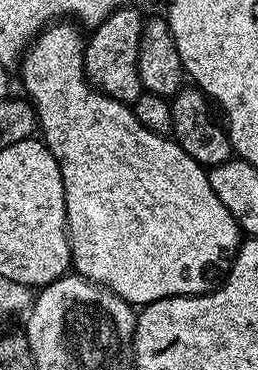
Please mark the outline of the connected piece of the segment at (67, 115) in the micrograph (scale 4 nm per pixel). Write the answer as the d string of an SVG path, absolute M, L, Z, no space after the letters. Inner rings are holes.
M55 21L38 32L38 36L26 48L26 54L20 60L22 87L27 91L25 94L28 96L28 102L32 104L34 114L38 117L37 130L40 132L40 138L46 144L47 149L53 151L56 161L60 165L60 173L64 181L64 201L66 202L66 233L70 236L70 261L73 270L83 279L91 279L93 283L106 287L112 293L119 295L124 302L131 305L155 303L161 299L170 299L173 295L203 294L202 270L205 267L212 266L213 263L220 262L222 251L234 253L240 246L238 223L232 217L232 213L228 213L224 201L220 201L220 197L216 197L216 193L212 193L207 168L196 162L192 157L188 157L188 153L184 153L182 146L173 138L157 135L148 129L144 129L144 125L140 125L140 121L136 121L133 110L127 104L116 101L100 91L95 91L90 86L90 81L86 77L84 35L81 35L81 33L83 34L73 22Z

